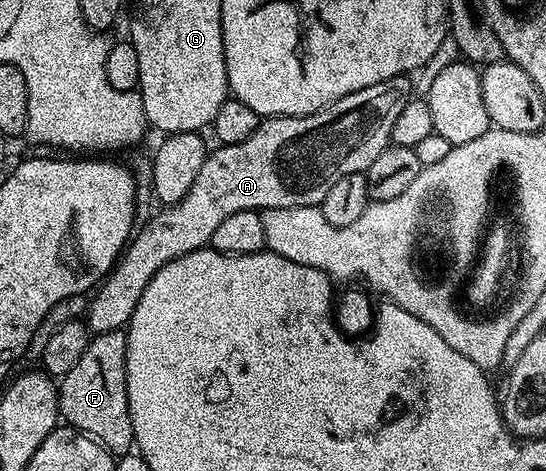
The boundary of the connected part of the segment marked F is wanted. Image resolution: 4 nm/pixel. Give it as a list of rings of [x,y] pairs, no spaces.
[[[126,330],[110,331],[95,335],[88,342],[85,353],[81,353],[81,361],[69,369],[69,373],[62,376],[59,388],[59,413],[66,426],[73,427],[83,435],[95,440],[100,447],[106,447],[112,453],[127,453],[132,450],[135,442],[133,425],[129,417],[127,404],[127,370],[125,357],[127,356]]]

